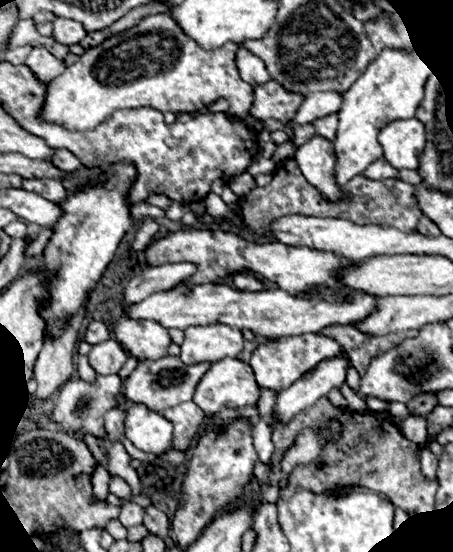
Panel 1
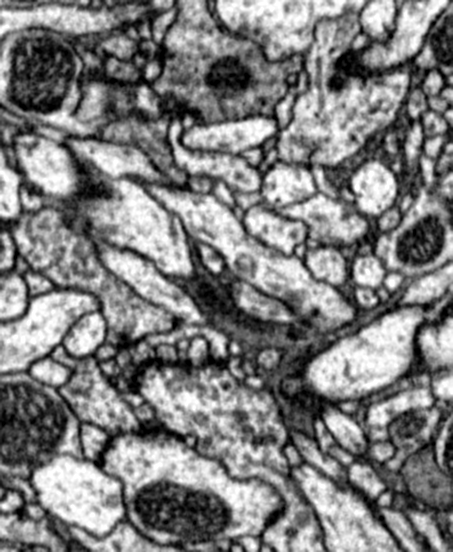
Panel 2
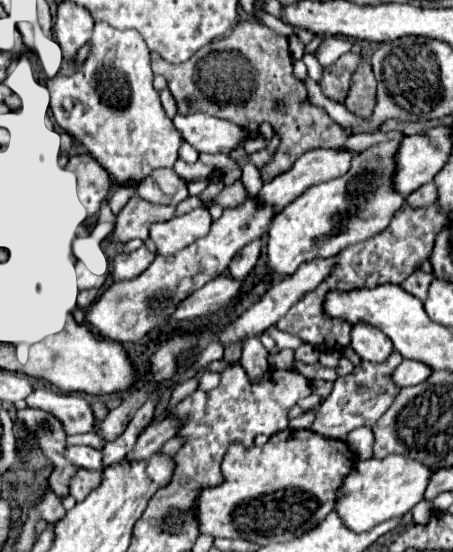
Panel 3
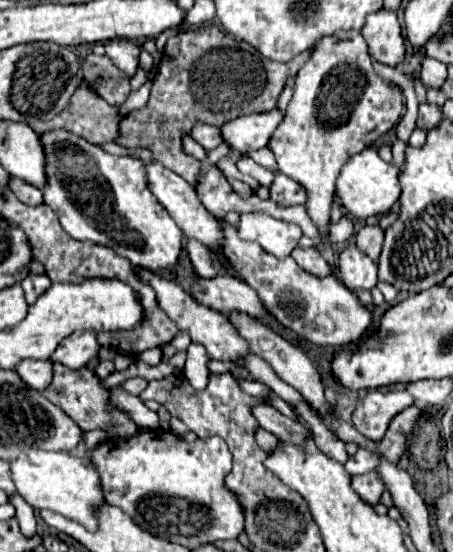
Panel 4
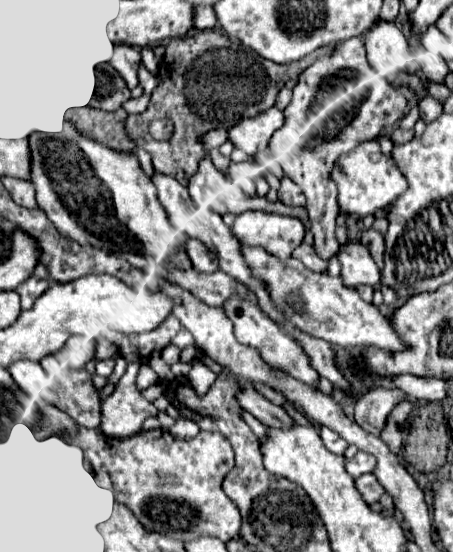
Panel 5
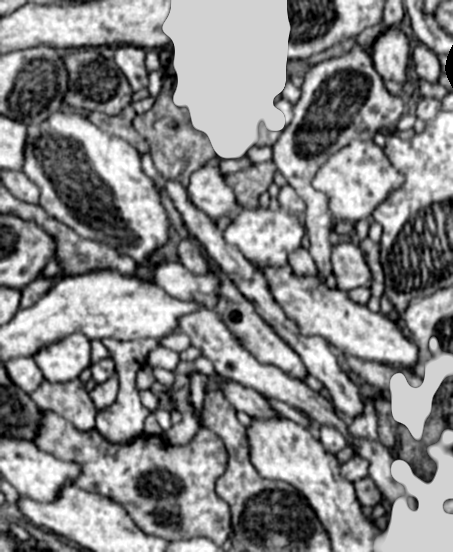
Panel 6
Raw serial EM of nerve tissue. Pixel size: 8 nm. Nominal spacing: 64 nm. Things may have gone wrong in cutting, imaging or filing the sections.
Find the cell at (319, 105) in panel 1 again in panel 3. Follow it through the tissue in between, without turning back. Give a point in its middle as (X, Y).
(408, 374)

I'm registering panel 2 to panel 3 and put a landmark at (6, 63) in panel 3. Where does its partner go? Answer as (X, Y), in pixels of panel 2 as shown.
(446, 63)

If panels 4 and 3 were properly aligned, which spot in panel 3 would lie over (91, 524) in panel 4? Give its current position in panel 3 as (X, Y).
(361, 524)

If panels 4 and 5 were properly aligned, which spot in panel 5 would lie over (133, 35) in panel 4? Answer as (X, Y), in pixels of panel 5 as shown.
(130, 38)

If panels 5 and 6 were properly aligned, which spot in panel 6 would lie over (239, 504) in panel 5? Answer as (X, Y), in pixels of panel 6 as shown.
(236, 507)

